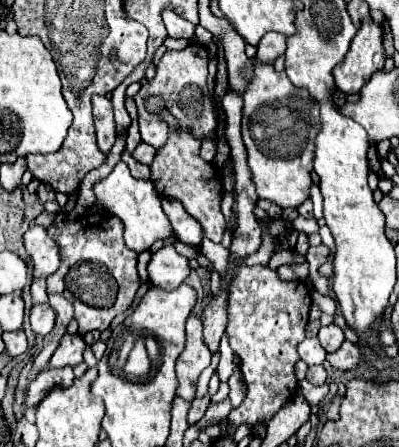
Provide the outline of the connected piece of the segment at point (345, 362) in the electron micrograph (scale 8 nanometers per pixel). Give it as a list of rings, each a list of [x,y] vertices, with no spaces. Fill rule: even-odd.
[[[347,340],[341,344],[341,348],[337,352],[327,356],[327,360],[333,364],[333,368],[341,368],[341,370],[353,370],[359,364],[359,358],[361,358],[359,348],[355,348],[355,344],[351,344]]]

